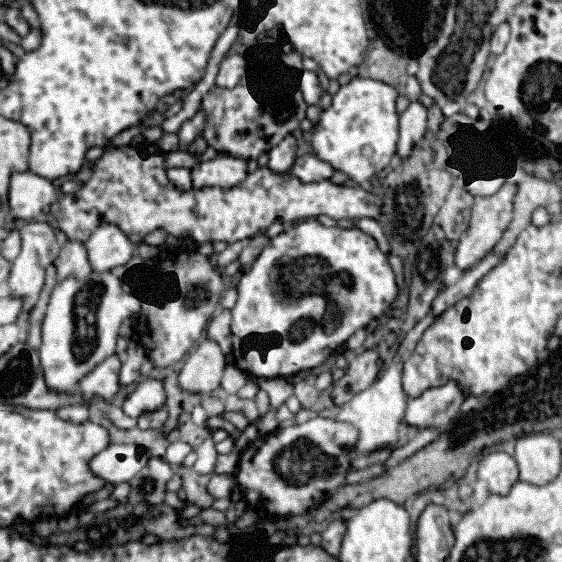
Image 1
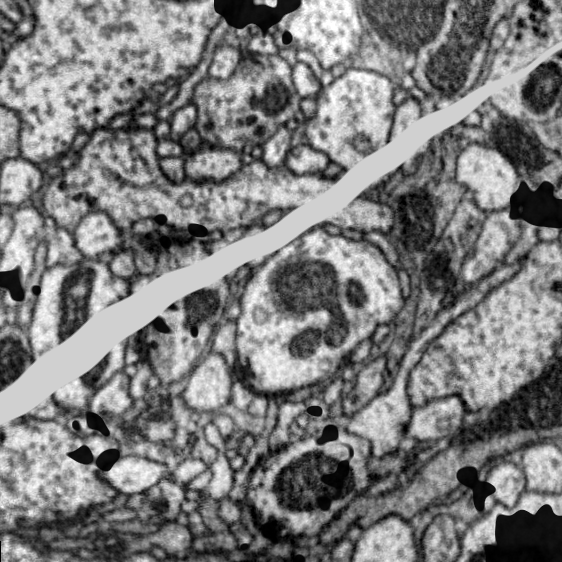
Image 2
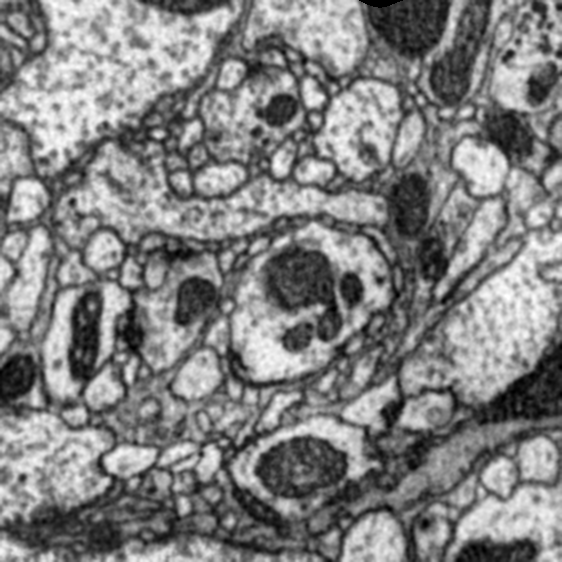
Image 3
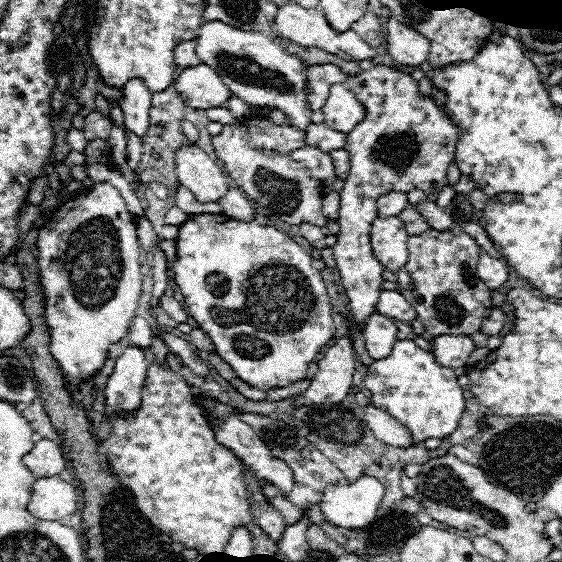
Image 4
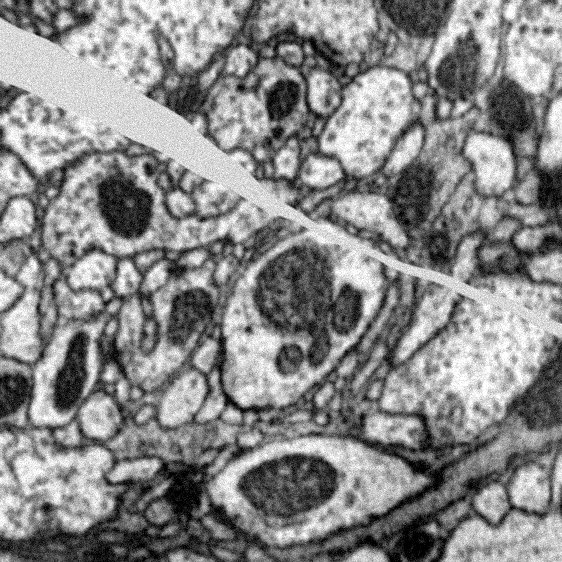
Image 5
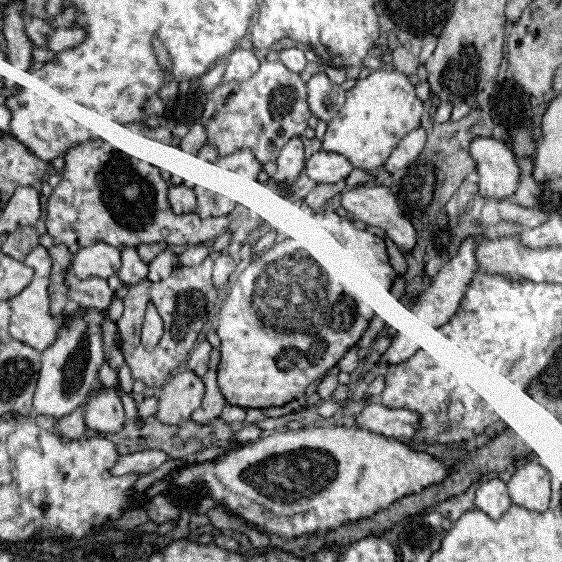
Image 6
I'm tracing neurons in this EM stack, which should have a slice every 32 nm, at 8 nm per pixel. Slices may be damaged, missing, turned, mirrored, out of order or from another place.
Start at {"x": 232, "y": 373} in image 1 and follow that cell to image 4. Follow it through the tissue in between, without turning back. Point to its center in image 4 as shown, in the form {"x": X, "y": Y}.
{"x": 173, "y": 217}

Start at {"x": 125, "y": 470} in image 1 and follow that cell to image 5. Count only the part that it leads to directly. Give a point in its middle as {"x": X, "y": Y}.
{"x": 132, "y": 471}

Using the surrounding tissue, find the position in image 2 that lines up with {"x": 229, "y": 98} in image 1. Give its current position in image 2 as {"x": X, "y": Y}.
{"x": 222, "y": 88}

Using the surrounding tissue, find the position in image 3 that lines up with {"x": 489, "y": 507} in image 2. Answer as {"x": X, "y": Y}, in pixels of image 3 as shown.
{"x": 482, "y": 497}

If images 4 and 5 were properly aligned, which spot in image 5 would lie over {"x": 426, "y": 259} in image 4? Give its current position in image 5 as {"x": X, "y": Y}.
{"x": 239, "y": 129}

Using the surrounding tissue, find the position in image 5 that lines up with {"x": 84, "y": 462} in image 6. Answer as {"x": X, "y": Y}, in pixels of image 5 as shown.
{"x": 83, "y": 468}

